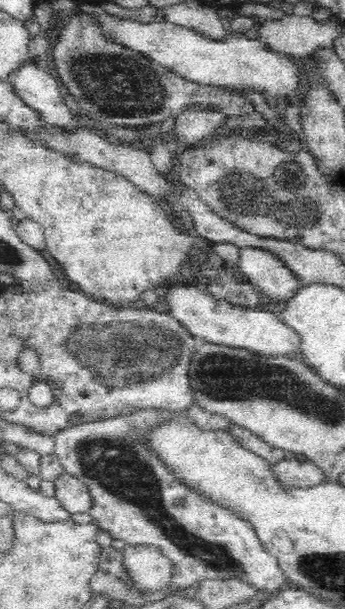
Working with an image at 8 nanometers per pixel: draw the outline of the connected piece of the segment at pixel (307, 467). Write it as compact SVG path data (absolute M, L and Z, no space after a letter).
M282 459L273 464L273 471L278 480L288 488L299 486L310 488L316 484L325 482L325 472L313 460L299 462L295 459Z

